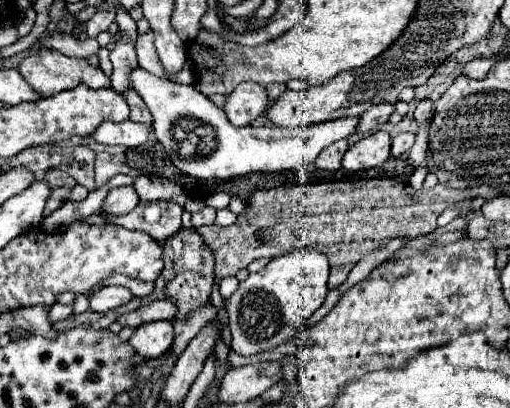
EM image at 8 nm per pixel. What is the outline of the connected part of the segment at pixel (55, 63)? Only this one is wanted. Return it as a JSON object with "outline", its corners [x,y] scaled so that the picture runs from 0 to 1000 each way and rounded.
{"outline":[[[80,120],[57,140],[45,145],[45,154],[37,159],[41,184],[61,203],[61,213],[80,233],[80,238],[100,238],[108,228],[143,218],[151,208],[175,208],[182,218],[206,218],[218,213],[214,189],[202,179],[198,164],[182,164],[171,145],[151,145],[151,140],[127,140],[112,125],[100,120]]]}

